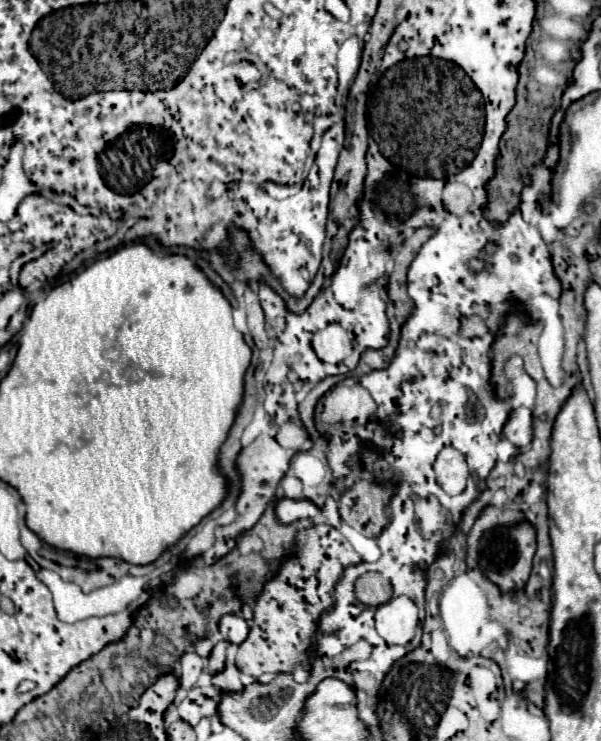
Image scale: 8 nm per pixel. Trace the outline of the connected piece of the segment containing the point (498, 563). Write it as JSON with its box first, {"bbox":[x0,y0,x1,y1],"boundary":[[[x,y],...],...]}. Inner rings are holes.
{"bbox":[478,522,536,594],"boundary":[[[518,522],[514,526],[496,526],[482,534],[478,568],[480,572],[500,588],[502,594],[522,590],[530,578],[532,558],[536,552],[536,530],[530,522]]]}

